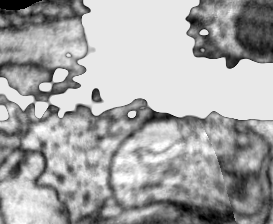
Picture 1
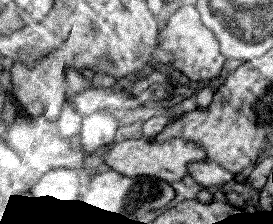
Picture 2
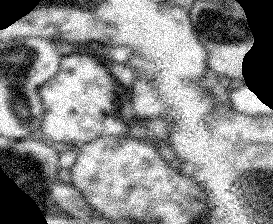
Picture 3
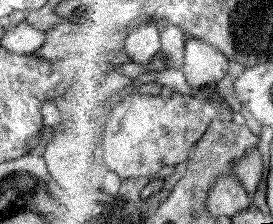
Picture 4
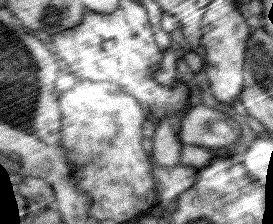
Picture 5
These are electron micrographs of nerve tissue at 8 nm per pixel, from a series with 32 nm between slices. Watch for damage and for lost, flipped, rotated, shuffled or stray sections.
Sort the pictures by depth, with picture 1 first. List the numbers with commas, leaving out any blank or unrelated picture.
1, 5, 3, 2, 4

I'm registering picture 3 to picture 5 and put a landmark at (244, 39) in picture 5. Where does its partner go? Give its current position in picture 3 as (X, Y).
(185, 17)

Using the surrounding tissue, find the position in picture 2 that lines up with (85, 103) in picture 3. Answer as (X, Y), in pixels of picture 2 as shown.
(186, 55)

